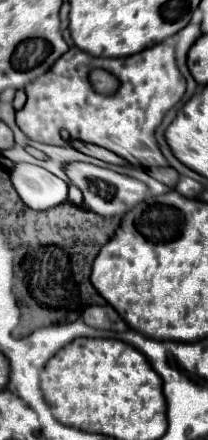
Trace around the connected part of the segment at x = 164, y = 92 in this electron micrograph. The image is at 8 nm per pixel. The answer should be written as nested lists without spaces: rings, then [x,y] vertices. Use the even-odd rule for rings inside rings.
[[[156,44],[124,58],[94,58],[74,46],[58,58],[50,72],[24,86],[28,100],[24,108],[16,112],[18,128],[32,140],[56,146],[62,144],[60,130],[64,128],[72,138],[102,146],[122,156],[132,166],[144,170],[168,166],[156,144],[154,130],[164,114],[184,96],[184,90],[186,82],[176,68],[174,48],[168,44]],[[92,68],[108,68],[118,76],[118,90],[110,96],[98,94],[88,80]]]

